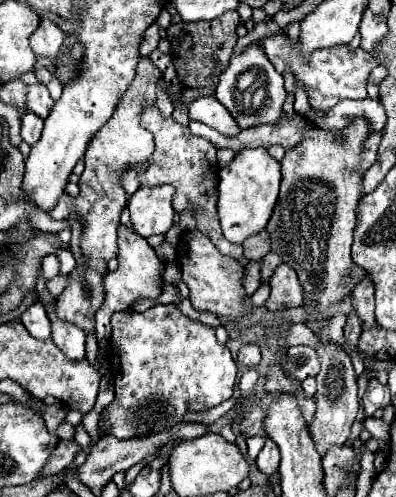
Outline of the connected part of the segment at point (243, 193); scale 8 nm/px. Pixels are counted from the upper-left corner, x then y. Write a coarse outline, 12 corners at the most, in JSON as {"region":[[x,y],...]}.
{"region":[[242,149],[220,171],[224,237],[260,233],[276,205],[280,163]]}

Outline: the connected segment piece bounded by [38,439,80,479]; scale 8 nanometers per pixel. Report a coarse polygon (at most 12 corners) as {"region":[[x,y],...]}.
{"region":[[60,441],[38,475],[58,475],[68,469],[80,451],[70,441]]}

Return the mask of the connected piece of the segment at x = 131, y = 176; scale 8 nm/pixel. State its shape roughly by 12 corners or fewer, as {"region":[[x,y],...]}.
{"region":[[126,171],[122,187],[128,195],[140,187],[138,173]]}

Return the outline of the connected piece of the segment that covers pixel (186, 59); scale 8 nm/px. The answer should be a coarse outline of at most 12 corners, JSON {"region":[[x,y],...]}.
{"region":[[240,15],[174,23],[172,61],[184,87],[228,67]]}

